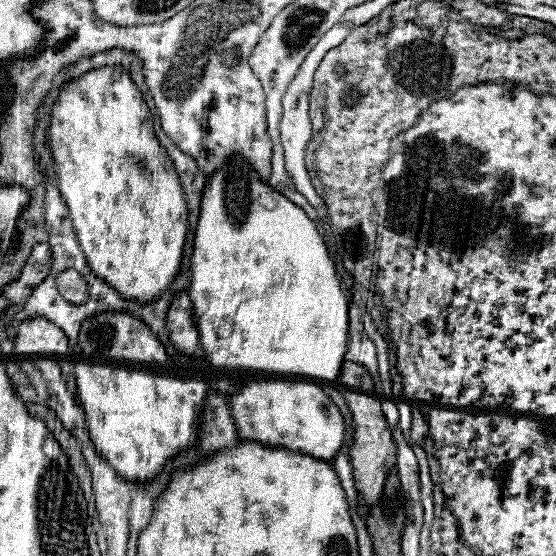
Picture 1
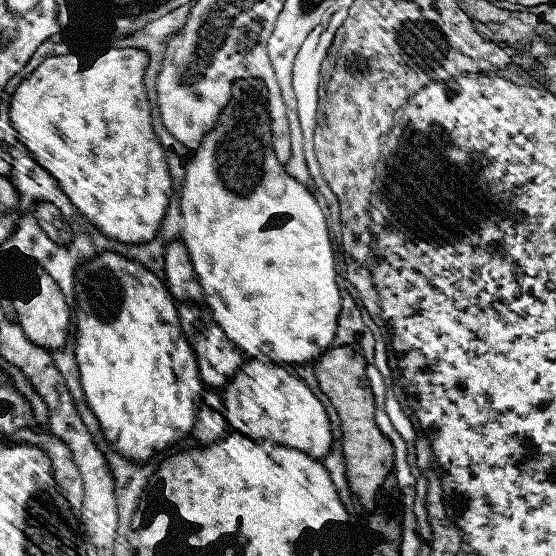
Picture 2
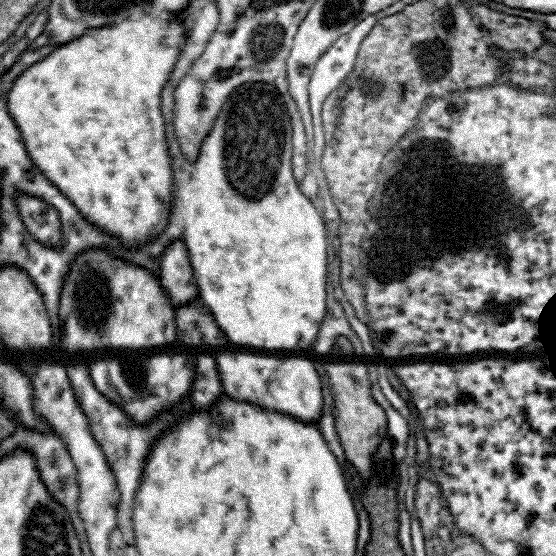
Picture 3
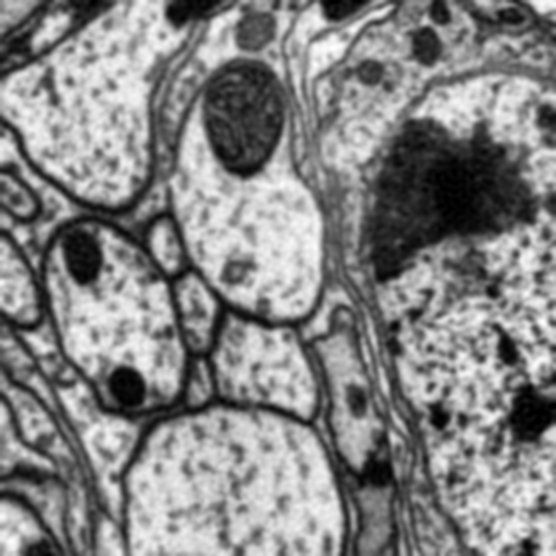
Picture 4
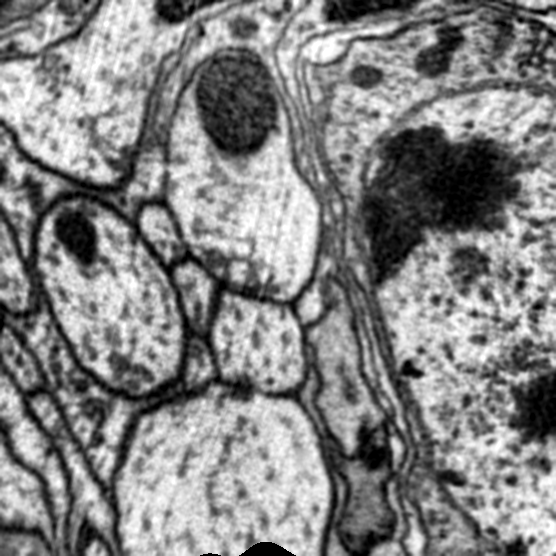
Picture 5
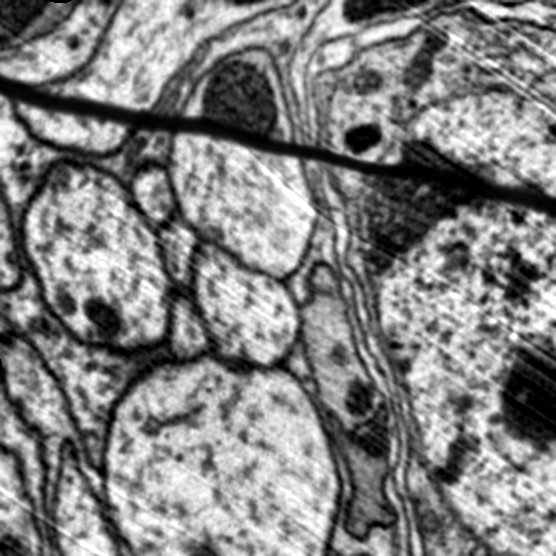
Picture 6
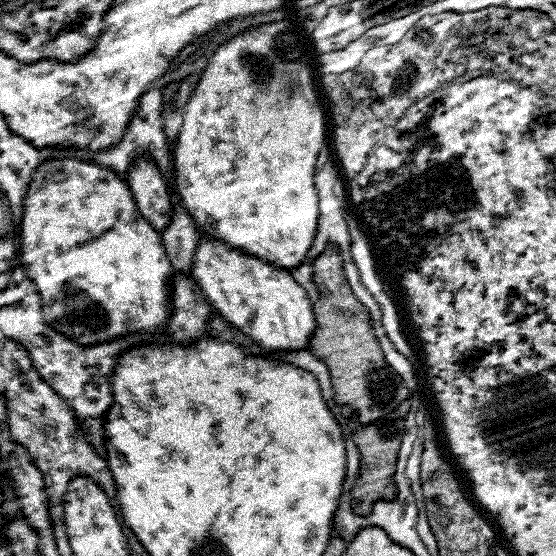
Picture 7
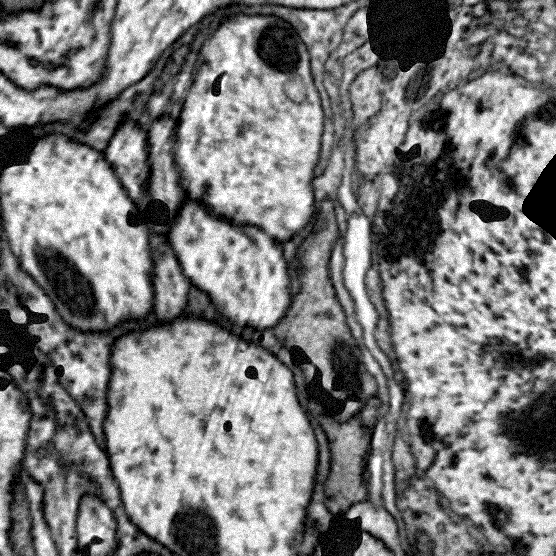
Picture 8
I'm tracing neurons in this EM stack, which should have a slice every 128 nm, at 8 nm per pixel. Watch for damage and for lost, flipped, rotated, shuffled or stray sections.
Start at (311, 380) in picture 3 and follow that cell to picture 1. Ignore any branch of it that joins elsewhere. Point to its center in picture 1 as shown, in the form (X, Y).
(282, 406)

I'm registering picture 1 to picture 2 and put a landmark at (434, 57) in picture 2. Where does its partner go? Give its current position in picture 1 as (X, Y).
(434, 72)

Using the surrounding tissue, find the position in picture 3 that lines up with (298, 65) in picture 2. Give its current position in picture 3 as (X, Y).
(308, 88)

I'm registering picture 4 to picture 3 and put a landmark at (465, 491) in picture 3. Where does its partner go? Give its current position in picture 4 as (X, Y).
(465, 507)

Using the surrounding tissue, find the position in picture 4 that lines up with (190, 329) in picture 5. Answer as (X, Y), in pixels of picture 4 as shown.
(182, 326)

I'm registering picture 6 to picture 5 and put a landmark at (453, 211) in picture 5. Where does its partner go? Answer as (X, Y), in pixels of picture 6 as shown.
(452, 195)

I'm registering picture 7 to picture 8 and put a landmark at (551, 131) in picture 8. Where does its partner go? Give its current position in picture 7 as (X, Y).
(547, 132)

